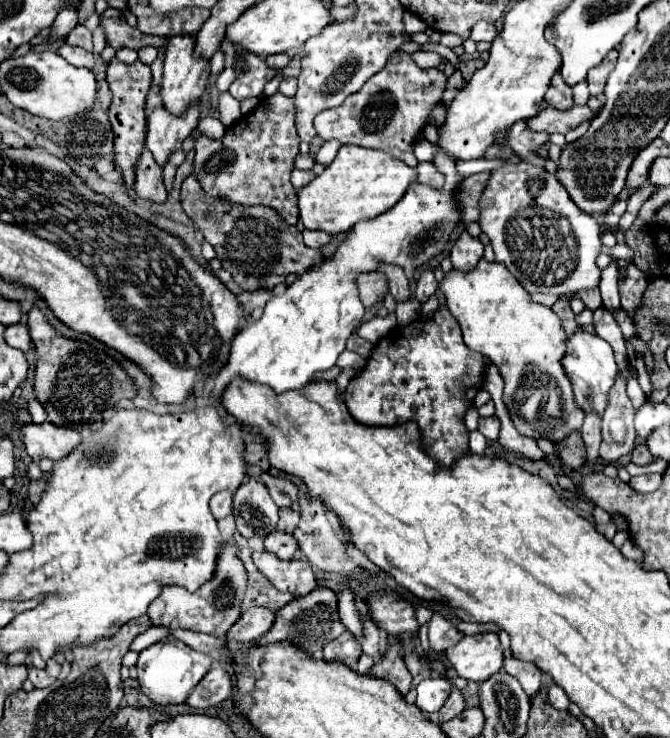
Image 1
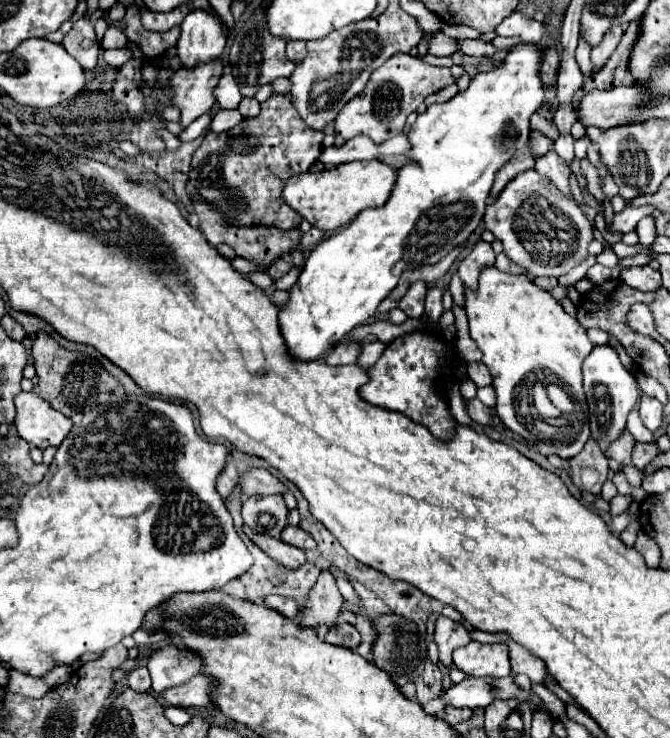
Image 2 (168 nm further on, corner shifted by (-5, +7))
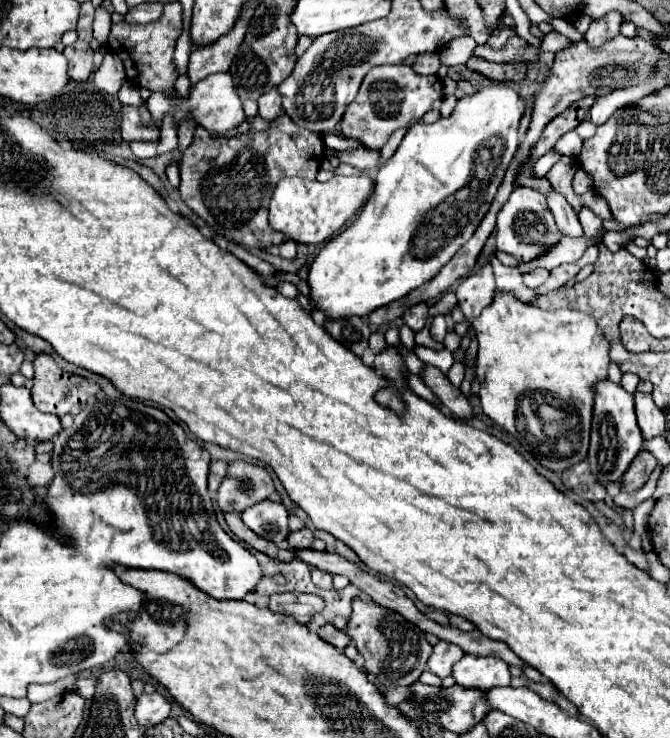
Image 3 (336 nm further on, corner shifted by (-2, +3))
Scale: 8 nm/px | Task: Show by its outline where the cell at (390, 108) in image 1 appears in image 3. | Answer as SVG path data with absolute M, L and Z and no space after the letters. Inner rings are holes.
M404 64L376 66L364 76L356 100L348 106L340 122L342 134L362 142L370 150L380 150L394 130L406 126L412 120L420 120L442 96L444 92L438 76L420 76Z

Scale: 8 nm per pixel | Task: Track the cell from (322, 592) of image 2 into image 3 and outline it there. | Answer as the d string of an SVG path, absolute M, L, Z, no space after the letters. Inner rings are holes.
M312 568L312 582L318 588L332 588L332 574L328 574L324 570L318 570L318 568Z

